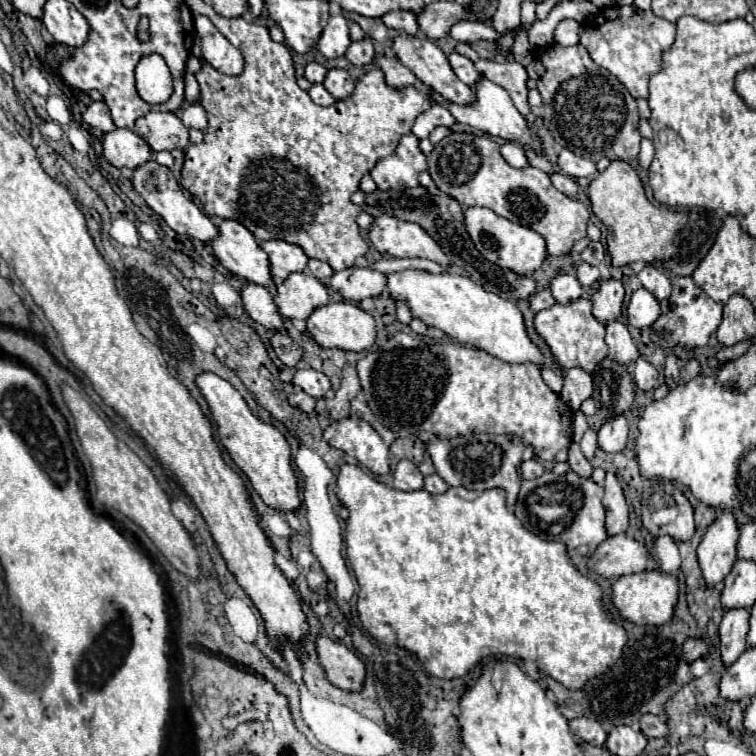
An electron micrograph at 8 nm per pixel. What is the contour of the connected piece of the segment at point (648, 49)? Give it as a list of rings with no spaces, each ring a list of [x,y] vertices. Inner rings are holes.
[[[611,5],[601,9],[591,21],[585,23],[585,31],[581,35],[581,45],[587,49],[591,59],[615,75],[635,99],[647,99],[649,79],[659,73],[663,53],[673,45],[673,41],[675,23],[655,17],[651,9],[643,11],[637,5]]]

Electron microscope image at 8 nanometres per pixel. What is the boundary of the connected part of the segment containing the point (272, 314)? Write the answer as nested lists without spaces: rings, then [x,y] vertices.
[[[245,283],[241,289],[241,297],[243,297],[243,307],[253,321],[261,323],[269,331],[283,329],[283,319],[279,315],[279,309],[273,301],[273,295],[265,287]]]

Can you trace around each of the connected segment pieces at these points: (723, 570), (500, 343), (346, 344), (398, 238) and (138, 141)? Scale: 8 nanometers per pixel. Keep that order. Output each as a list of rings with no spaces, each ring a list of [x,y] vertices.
[[[723,511],[705,531],[699,547],[697,559],[703,571],[707,587],[715,587],[725,579],[737,561],[737,541],[739,525],[731,511]]]
[[[401,271],[401,273],[391,273],[387,279],[389,279],[387,287],[391,297],[405,299],[413,317],[425,321],[427,327],[437,327],[449,337],[457,339],[459,343],[483,349],[491,357],[497,357],[511,365],[521,365],[521,363],[535,363],[537,367],[545,365],[545,355],[527,335],[519,307],[509,299],[485,291],[469,277],[449,275],[449,273],[431,275],[425,271]]]
[[[351,301],[329,303],[315,309],[307,319],[307,331],[321,347],[339,347],[345,351],[365,351],[375,343],[375,335],[377,335],[375,319]]]
[[[375,217],[369,227],[369,239],[381,255],[423,257],[439,265],[449,265],[449,257],[423,227],[409,221],[399,221],[397,217]]]
[[[115,129],[103,135],[103,155],[117,169],[137,169],[151,161],[151,147],[131,129]]]

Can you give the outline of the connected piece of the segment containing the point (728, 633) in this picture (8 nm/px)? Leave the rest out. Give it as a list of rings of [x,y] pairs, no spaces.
[[[727,609],[719,625],[721,637],[721,659],[725,665],[731,665],[747,649],[747,621],[749,609]]]

